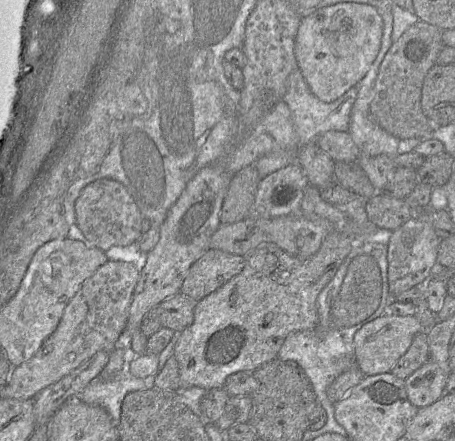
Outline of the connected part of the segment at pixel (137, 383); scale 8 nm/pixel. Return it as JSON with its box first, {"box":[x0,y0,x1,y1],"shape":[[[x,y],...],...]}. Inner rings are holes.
{"box":[71,368,155,424],"shape":[[[123,368],[111,380],[95,378],[80,393],[71,398],[102,407],[117,424],[120,420],[121,405],[125,396],[134,391],[153,388],[155,388],[154,375],[138,378],[133,376],[128,369]]]}

